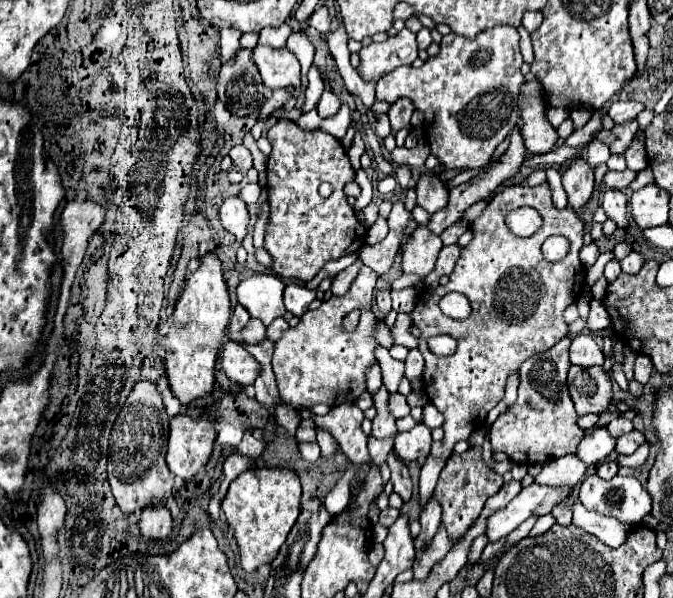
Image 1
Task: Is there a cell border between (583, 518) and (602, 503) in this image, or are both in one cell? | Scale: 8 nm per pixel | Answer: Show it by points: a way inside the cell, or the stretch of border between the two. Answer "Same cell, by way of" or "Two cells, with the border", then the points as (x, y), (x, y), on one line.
Two cells, with the border (580, 501), (582, 506), (598, 514), (620, 519), (623, 523), (637, 525)

